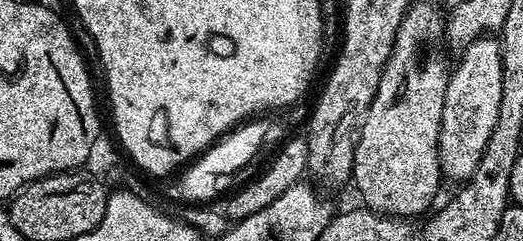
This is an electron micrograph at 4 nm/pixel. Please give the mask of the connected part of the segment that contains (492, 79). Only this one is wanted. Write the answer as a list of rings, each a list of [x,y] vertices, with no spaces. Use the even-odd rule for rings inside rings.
[[[495,37],[475,39],[462,50],[459,64],[454,64],[447,80],[445,109],[441,109],[441,133],[439,134],[439,169],[444,176],[466,181],[477,169],[485,145],[497,125],[497,113],[501,113],[503,89],[503,49]]]

